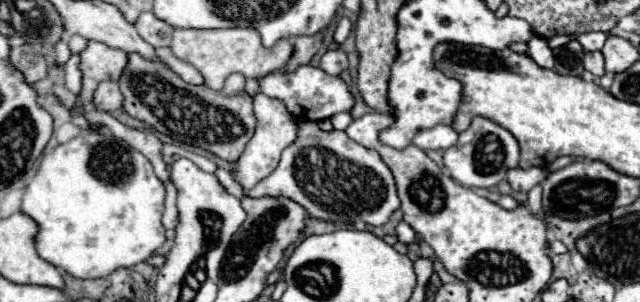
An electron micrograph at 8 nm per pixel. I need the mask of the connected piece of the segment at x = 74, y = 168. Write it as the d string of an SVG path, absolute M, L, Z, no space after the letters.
M80 133L78 137L70 139L68 143L62 143L58 147L54 147L50 153L46 153L42 157L40 169L36 171L34 179L30 181L30 185L24 189L24 197L22 197L22 213L26 213L30 219L34 219L38 223L38 233L36 233L36 249L38 255L42 259L46 259L48 263L56 265L60 271L70 273L78 279L98 279L98 277L106 277L110 273L114 273L120 267L134 267L142 261L146 261L150 255L154 255L164 243L166 243L166 229L162 225L162 215L164 215L164 199L166 199L166 187L164 183L156 177L152 163L136 149L132 149L126 141L116 139L114 135L108 133Z

